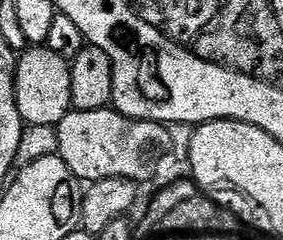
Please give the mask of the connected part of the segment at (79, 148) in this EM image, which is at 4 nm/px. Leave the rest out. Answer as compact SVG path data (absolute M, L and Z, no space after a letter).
M112 108L74 110L56 127L59 136L57 154L82 183L126 178L144 184L169 154L169 132L162 123L128 118Z

